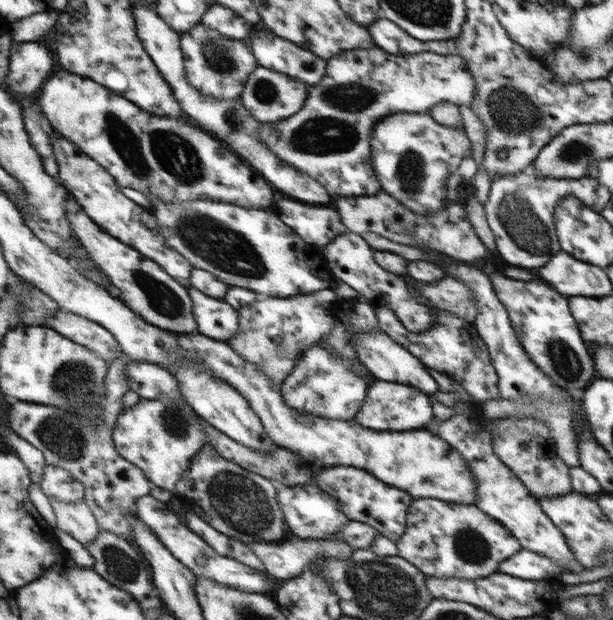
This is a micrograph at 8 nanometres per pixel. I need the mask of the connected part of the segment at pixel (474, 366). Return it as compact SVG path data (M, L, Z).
M420 283L408 285L408 291L412 293L413 299L417 303L427 306L432 311L433 317L435 317L433 326L423 333L409 333L396 317L392 308L383 305L376 307L379 331L399 341L414 356L417 356L417 359L422 360L427 368L435 369L435 371L446 375L452 375L465 388L467 394L473 396L475 400L485 402L500 398L500 389L497 387L499 379L493 367L491 352L476 331L474 322L460 319L459 316L453 314L451 311L445 311L444 309L435 307L421 294L420 289Z

